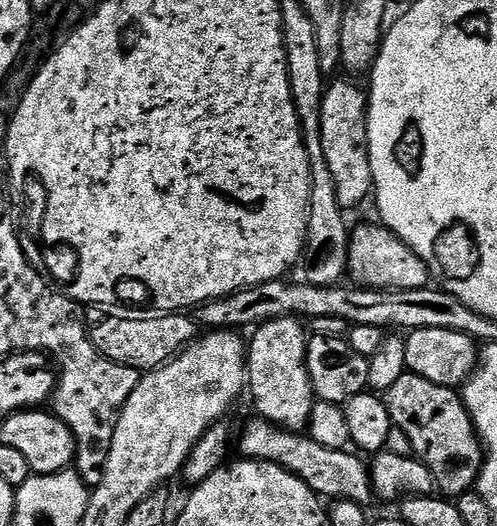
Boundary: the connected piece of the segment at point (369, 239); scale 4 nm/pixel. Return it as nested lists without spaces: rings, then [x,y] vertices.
[[[381,223],[362,224],[355,227],[350,242],[348,276],[355,285],[375,290],[416,290],[425,288],[432,277],[428,266],[394,232]]]

